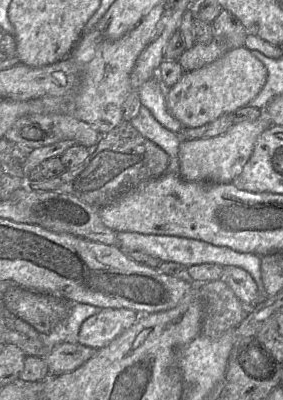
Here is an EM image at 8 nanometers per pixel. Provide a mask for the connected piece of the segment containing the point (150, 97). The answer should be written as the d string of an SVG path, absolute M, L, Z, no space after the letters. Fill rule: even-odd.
M156 75L148 79L137 89L141 104L150 110L154 118L166 129L179 134L183 126L168 111L165 90Z

